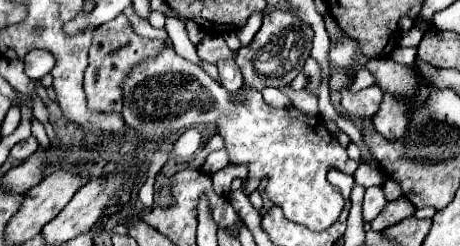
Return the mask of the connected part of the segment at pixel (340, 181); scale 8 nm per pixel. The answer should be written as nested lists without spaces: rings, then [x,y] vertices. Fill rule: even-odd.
[[[330,171],[330,173],[328,173],[328,179],[330,179],[332,185],[338,187],[340,193],[344,195],[344,201],[346,201],[346,205],[344,205],[344,215],[348,217],[348,211],[350,211],[350,191],[352,191],[352,187],[354,187],[354,177],[352,177],[352,175],[346,175],[346,173],[340,173],[340,171]]]

